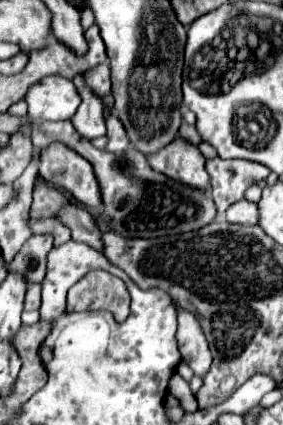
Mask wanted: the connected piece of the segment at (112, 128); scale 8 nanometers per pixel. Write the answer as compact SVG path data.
M114 114L108 116L108 138L110 138L110 142L108 142L110 152L122 152L130 144L130 140L126 136L126 130L122 128L118 116L114 116Z

